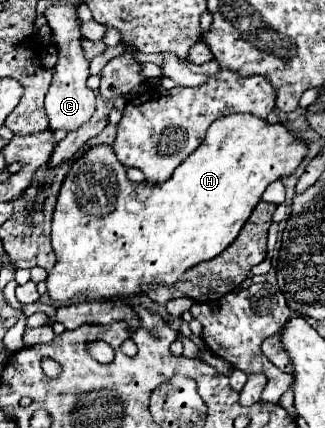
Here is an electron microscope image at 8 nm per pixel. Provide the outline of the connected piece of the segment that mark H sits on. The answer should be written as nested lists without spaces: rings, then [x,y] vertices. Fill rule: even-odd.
[[[225,115],[225,117],[219,117],[217,121],[213,121],[213,125],[207,129],[205,141],[175,169],[173,177],[169,181],[163,181],[161,185],[129,181],[127,175],[125,175],[125,167],[117,161],[117,157],[113,155],[113,149],[109,145],[97,145],[97,147],[85,151],[85,155],[79,157],[75,161],[75,165],[69,169],[69,173],[67,173],[67,177],[63,181],[63,187],[59,191],[55,213],[53,213],[51,243],[53,243],[53,251],[55,251],[57,263],[55,263],[55,267],[51,269],[51,273],[49,273],[47,281],[45,281],[47,283],[47,293],[49,293],[51,301],[53,301],[53,305],[59,307],[59,305],[73,303],[77,299],[111,299],[111,297],[119,297],[119,295],[133,295],[133,297],[137,297],[137,295],[143,293],[145,285],[159,285],[159,283],[173,285],[173,283],[177,283],[189,267],[193,267],[197,263],[203,263],[203,261],[209,261],[209,259],[217,257],[221,251],[225,251],[235,241],[235,237],[239,235],[241,227],[249,219],[249,215],[255,209],[255,205],[261,201],[261,195],[263,195],[265,187],[271,181],[275,181],[275,179],[291,175],[305,155],[307,155],[307,147],[305,147],[303,139],[297,139],[281,123],[271,125],[271,123],[267,123],[267,121],[263,121],[263,119],[255,117],[255,115]]]

